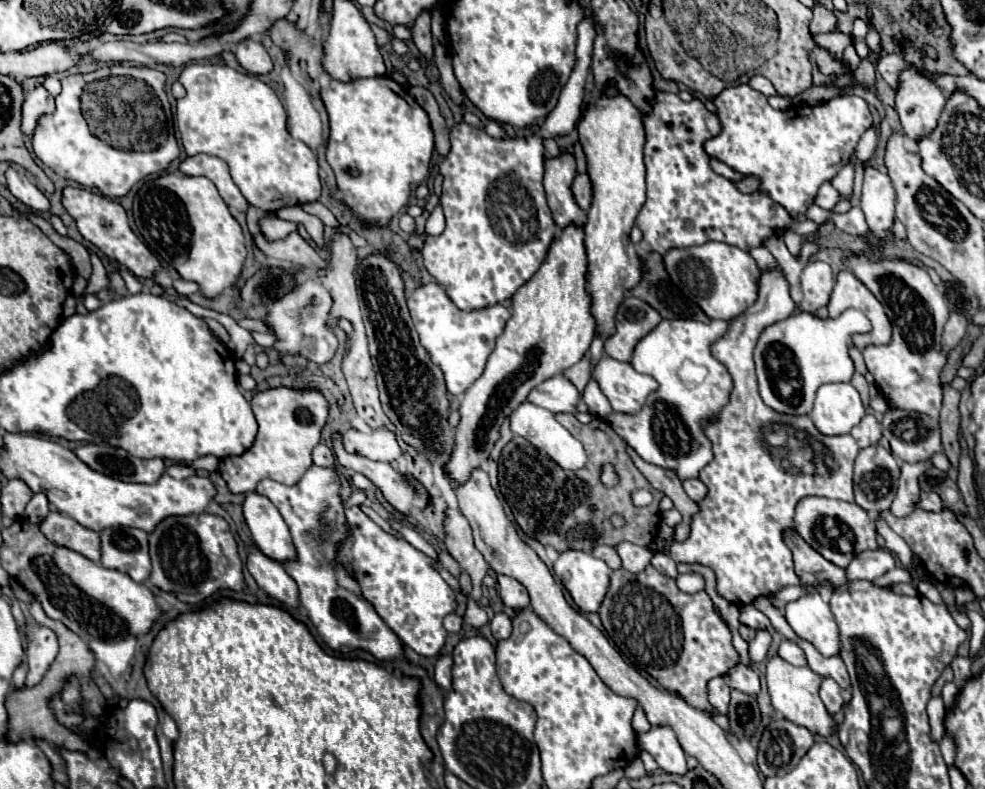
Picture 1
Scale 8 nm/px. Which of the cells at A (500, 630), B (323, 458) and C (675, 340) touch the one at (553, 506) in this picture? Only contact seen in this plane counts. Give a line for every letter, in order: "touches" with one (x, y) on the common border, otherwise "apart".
A: apart
B: apart
C: touches (615, 431)

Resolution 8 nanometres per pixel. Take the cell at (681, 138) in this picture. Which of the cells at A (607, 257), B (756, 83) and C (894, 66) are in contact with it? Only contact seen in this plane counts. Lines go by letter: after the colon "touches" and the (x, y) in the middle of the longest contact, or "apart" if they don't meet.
A: touches (644, 167)
B: apart
C: apart

